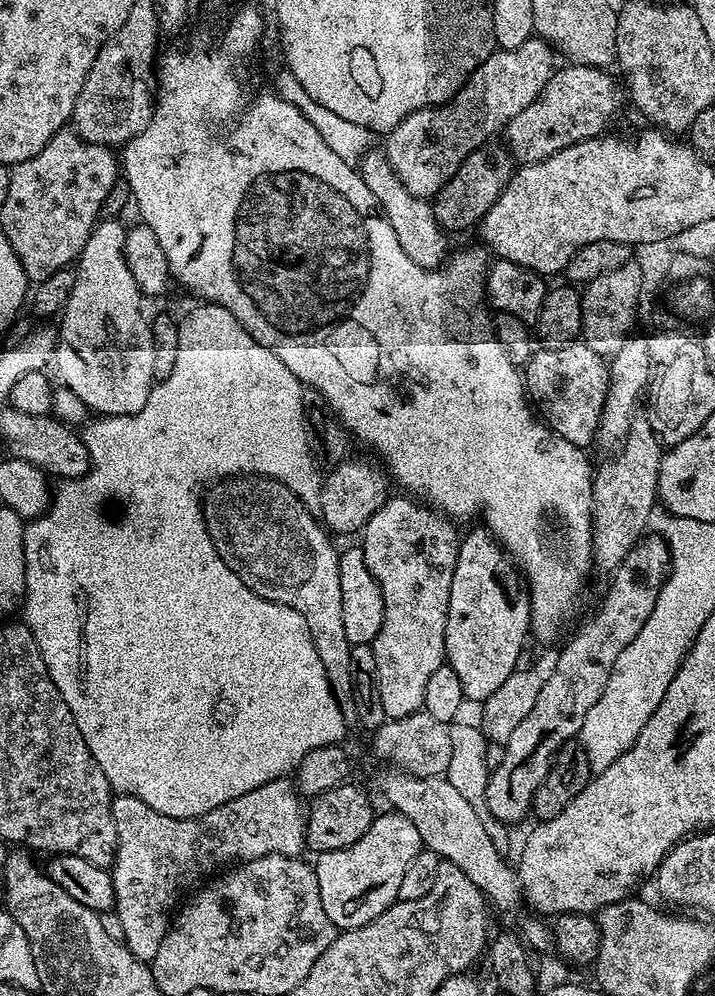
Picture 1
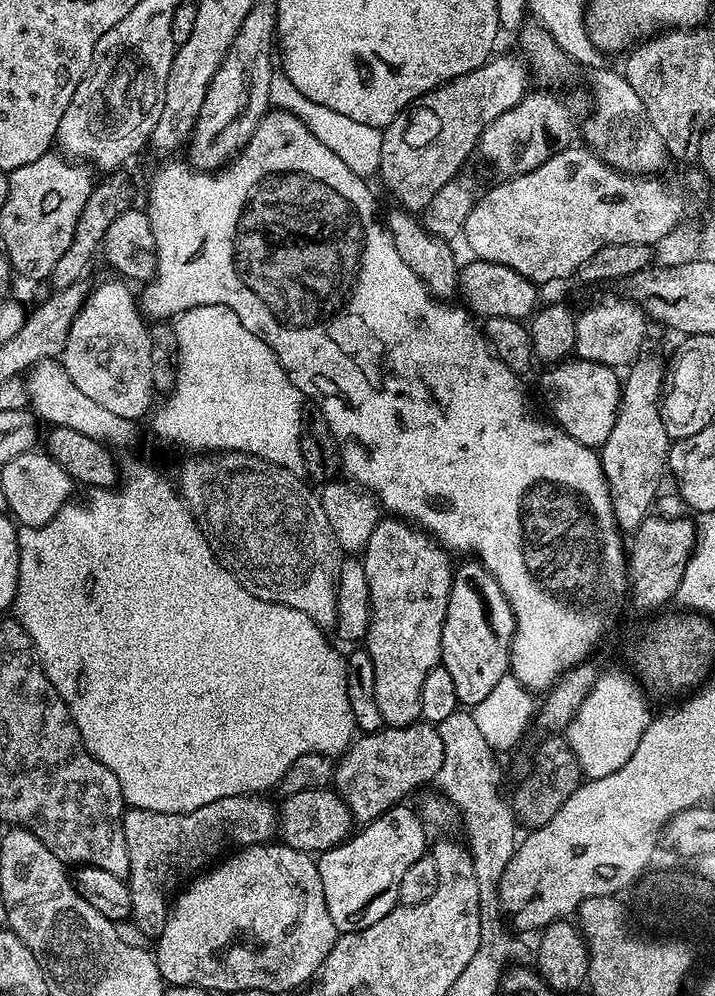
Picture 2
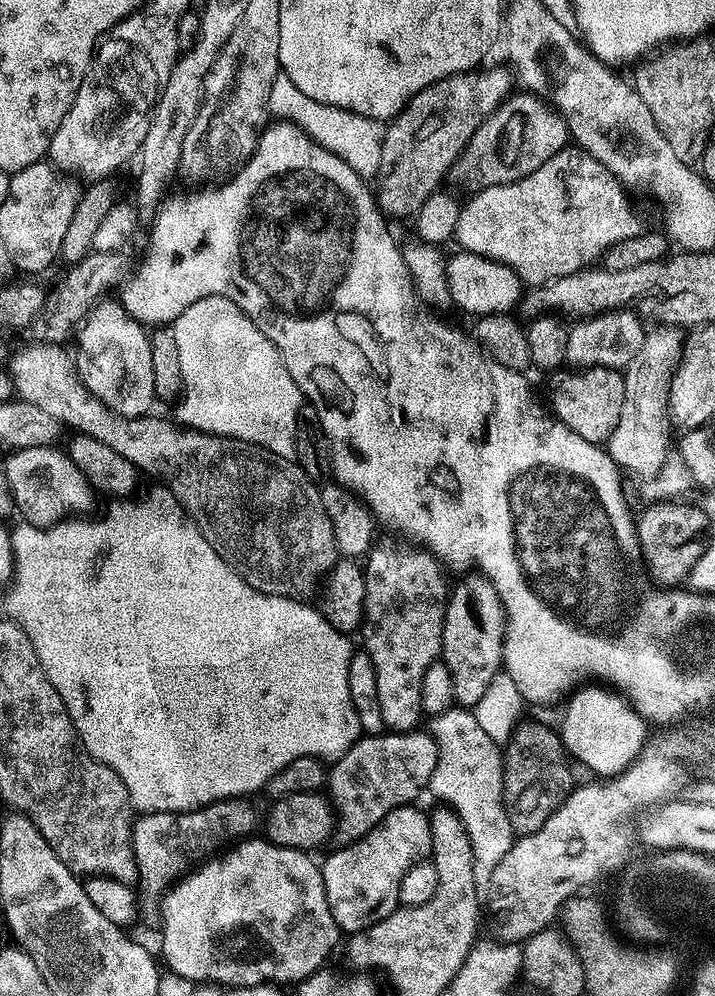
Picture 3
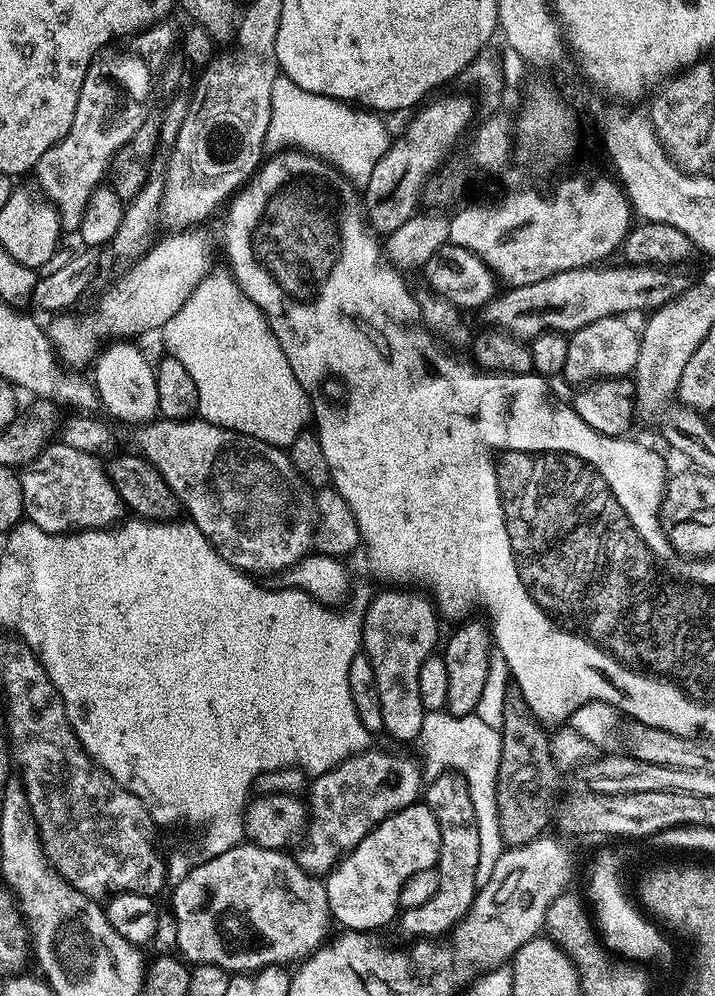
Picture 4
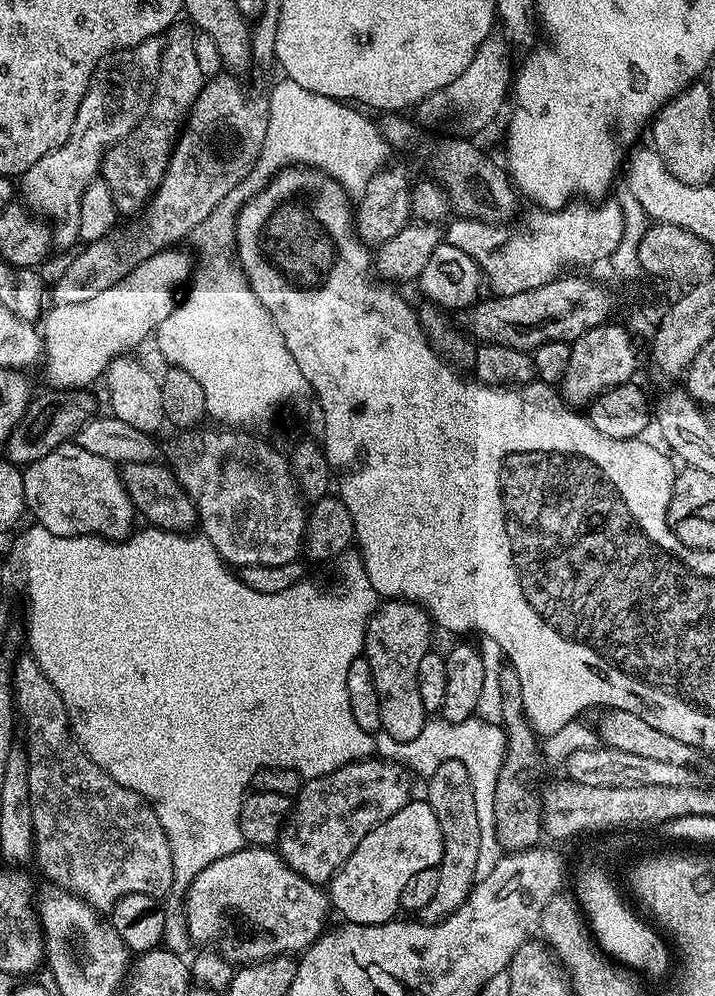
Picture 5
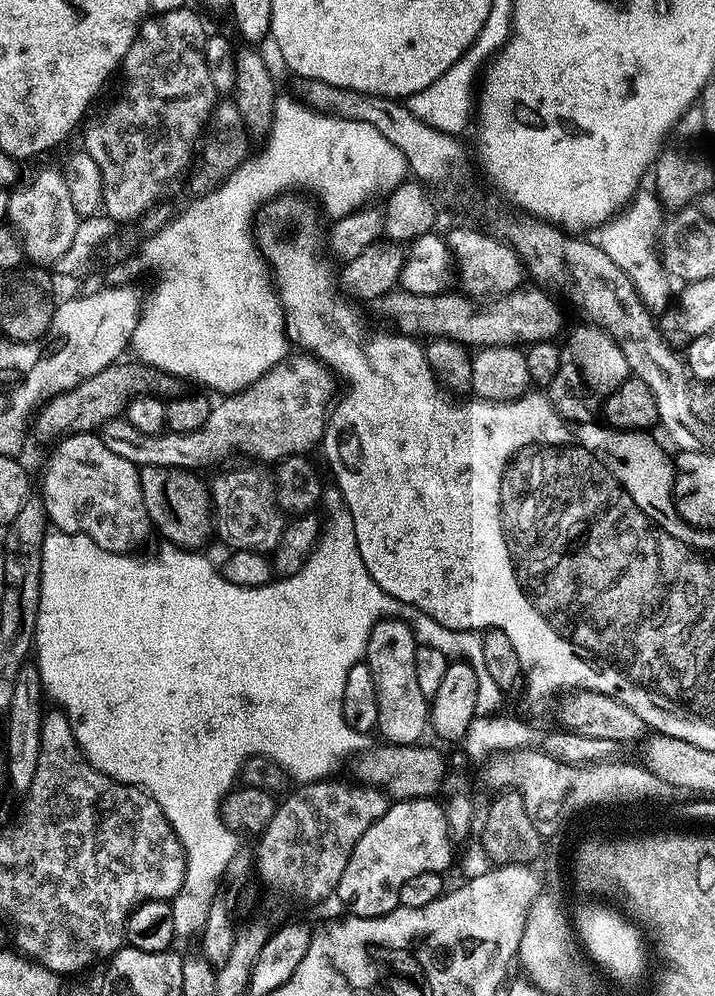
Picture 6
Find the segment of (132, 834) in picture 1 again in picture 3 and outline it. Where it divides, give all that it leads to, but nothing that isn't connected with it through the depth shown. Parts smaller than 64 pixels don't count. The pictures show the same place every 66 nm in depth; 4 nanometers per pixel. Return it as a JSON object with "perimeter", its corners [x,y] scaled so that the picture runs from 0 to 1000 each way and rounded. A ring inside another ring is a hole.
{"perimeter":[[[331,801],[306,803],[266,815],[203,815],[192,818],[185,828],[185,848],[196,874],[194,895],[200,899],[203,896],[207,900],[228,901],[264,872],[290,864],[298,858],[297,852],[312,852],[319,847],[317,843],[330,845],[351,840],[359,834],[361,819],[358,823],[358,815],[347,806],[345,802]]]}

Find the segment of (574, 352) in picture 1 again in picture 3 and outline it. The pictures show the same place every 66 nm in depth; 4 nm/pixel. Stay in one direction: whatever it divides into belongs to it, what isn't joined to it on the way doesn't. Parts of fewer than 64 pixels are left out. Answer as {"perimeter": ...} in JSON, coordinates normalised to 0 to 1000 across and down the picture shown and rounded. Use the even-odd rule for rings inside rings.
{"perimeter":[[[820,369],[811,372],[794,371],[789,376],[772,390],[771,413],[779,422],[820,440],[820,444],[843,447],[859,436],[864,420],[870,420],[870,404],[876,400],[871,372],[859,369]]]}

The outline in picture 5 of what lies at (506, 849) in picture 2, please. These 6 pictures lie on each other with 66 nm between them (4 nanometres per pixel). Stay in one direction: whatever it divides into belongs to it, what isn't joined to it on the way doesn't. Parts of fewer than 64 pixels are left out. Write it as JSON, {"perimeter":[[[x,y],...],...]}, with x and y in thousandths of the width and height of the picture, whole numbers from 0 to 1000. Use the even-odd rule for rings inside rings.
{"perimeter":[[[667,719],[643,726],[632,726],[620,721],[604,721],[594,724],[589,736],[582,741],[576,741],[573,745],[557,745],[537,732],[522,736],[522,739],[524,741],[524,758],[530,762],[564,767],[572,774],[590,778],[589,780],[596,783],[613,773],[613,769],[618,765],[641,764],[652,770],[663,798],[663,810],[669,816],[669,829],[673,832],[664,884],[669,886],[678,883],[691,873],[691,869],[699,864],[702,858],[702,852],[691,833],[691,800],[697,773],[701,772],[709,751],[703,730],[699,727],[681,726]]]}

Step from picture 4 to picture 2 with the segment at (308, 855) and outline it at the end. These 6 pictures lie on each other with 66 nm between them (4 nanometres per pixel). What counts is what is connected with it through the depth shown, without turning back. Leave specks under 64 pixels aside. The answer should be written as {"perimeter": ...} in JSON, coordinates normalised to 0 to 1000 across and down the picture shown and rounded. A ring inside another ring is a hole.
{"perimeter":[[[583,725],[566,731],[536,730],[530,735],[505,738],[485,755],[474,760],[469,768],[467,791],[484,805],[494,824],[508,829],[523,825],[540,813],[569,804],[575,795],[586,793],[592,787],[604,787],[618,770],[620,749],[611,728]]]}

